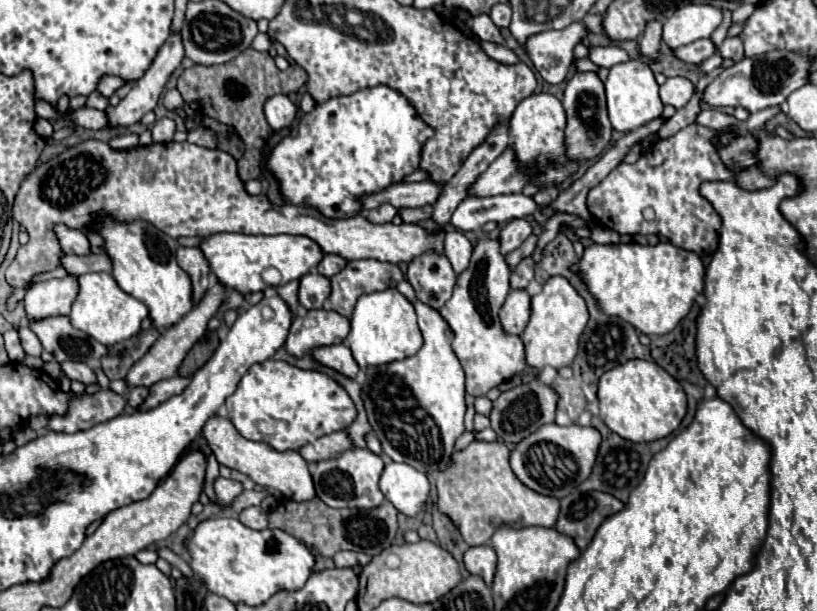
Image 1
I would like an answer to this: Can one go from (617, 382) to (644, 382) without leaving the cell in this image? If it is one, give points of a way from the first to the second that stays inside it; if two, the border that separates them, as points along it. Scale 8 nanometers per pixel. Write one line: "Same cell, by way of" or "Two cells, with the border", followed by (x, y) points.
Same cell, by way of (624, 384), (642, 395)

